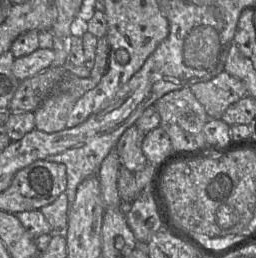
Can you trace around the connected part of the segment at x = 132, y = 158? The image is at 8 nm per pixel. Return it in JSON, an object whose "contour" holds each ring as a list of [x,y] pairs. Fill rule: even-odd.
{"contour":[[[132,125],[122,134],[116,145],[121,166],[132,173],[143,169],[148,164],[142,152],[145,135],[135,125]]]}

